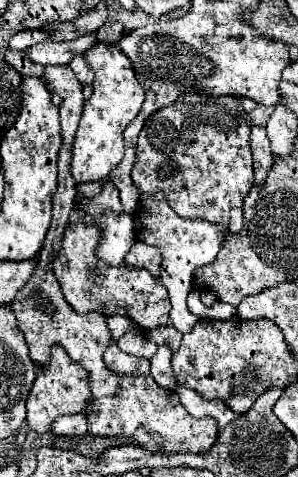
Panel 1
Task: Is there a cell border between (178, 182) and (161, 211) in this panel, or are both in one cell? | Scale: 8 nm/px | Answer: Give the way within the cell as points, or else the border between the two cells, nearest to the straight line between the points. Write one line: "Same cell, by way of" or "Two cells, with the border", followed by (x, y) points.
Two cells, with the border (141, 196), (154, 196), (155, 194), (163, 193), (167, 197), (169, 206), (181, 218), (202, 218), (209, 222), (223, 223), (229, 227), (232, 233)

